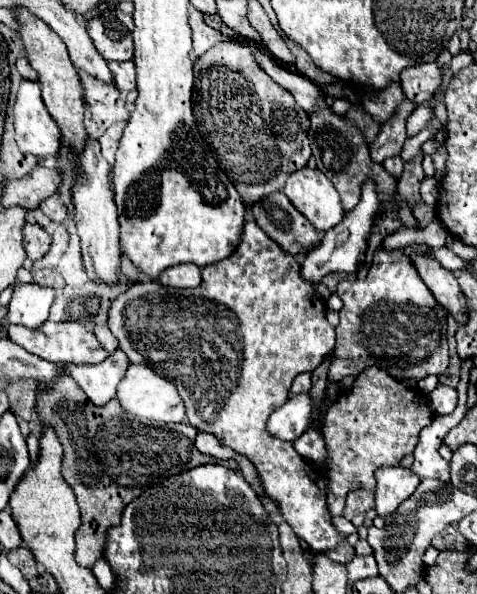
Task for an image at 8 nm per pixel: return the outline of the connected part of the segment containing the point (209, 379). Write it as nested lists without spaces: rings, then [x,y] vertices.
[[[247,214],[245,218],[245,224],[243,224],[243,234],[241,234],[241,242],[239,246],[235,248],[235,252],[227,258],[227,260],[219,260],[215,264],[209,264],[207,268],[203,268],[203,282],[199,284],[199,288],[191,288],[191,290],[173,290],[173,288],[163,288],[161,284],[157,282],[141,282],[141,284],[133,284],[127,292],[123,292],[117,300],[113,300],[111,308],[109,308],[109,320],[107,320],[107,326],[109,330],[113,332],[113,336],[119,340],[119,348],[127,354],[127,358],[133,362],[133,364],[143,364],[143,366],[149,366],[151,370],[155,370],[157,374],[161,374],[163,378],[171,380],[175,386],[177,386],[177,392],[179,396],[183,398],[185,402],[185,408],[187,408],[187,418],[191,422],[191,426],[199,428],[199,430],[205,430],[213,436],[217,436],[217,440],[227,446],[227,448],[233,448],[237,454],[249,458],[257,470],[257,478],[261,480],[263,488],[265,488],[265,494],[279,506],[285,522],[293,528],[293,532],[297,534],[299,540],[307,542],[307,546],[315,552],[329,552],[333,550],[341,540],[343,540],[343,534],[333,526],[331,522],[331,512],[327,508],[327,492],[329,492],[329,486],[327,486],[327,476],[325,472],[321,472],[319,468],[311,466],[305,458],[301,458],[297,454],[297,450],[293,448],[291,442],[285,442],[285,440],[279,440],[275,438],[273,434],[269,434],[267,430],[267,420],[271,416],[271,412],[275,408],[279,408],[287,398],[289,398],[289,388],[291,388],[291,382],[297,374],[301,372],[313,372],[321,362],[323,358],[335,348],[335,328],[325,320],[325,304],[323,300],[317,300],[315,298],[315,288],[303,280],[299,280],[299,262],[295,256],[283,252],[279,248],[279,244],[275,244],[259,226],[257,222],[253,220],[251,214]]]

